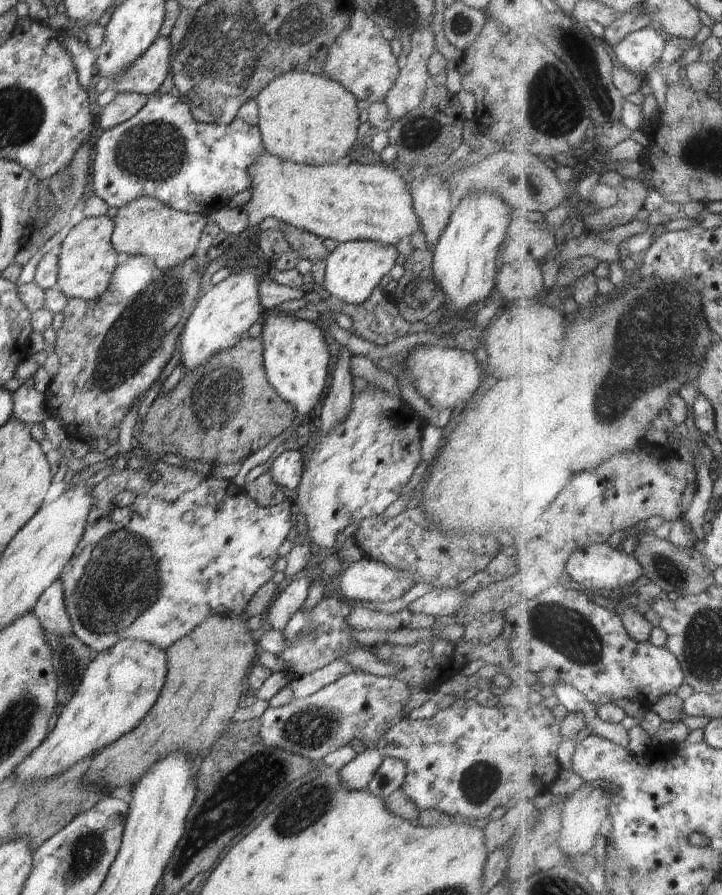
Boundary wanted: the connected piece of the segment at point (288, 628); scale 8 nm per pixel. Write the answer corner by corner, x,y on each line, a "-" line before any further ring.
327,590
323,599
314,608
310,610
302,608
290,617
288,624
282,630
286,638
286,650
279,654
279,657
284,660
283,673
287,677
295,674
296,679
299,679
301,676
328,666
346,654
352,654
356,648
362,647
353,637
352,628
346,624
348,614
352,612
352,607
348,603
340,594

